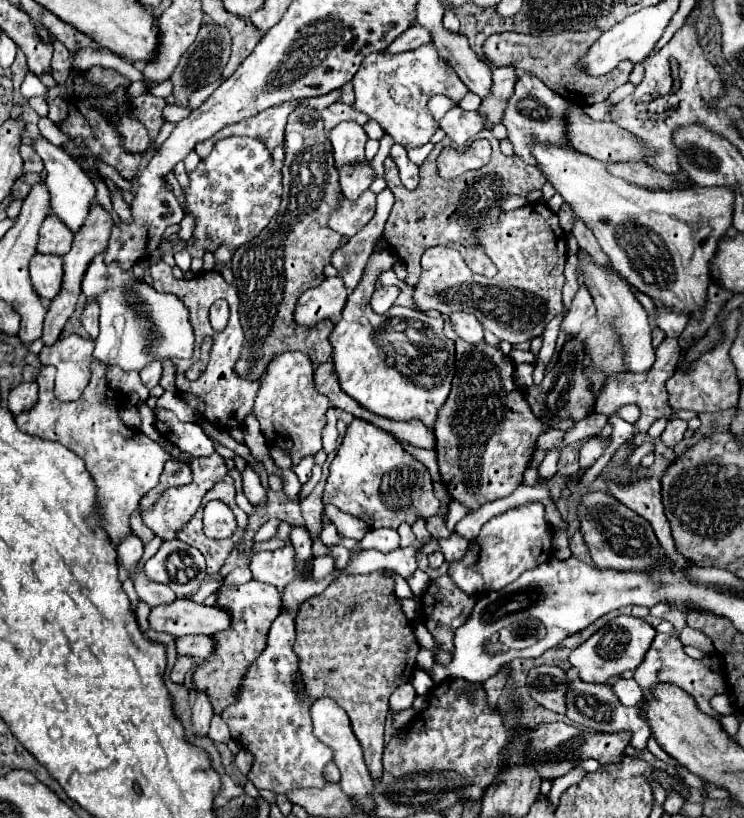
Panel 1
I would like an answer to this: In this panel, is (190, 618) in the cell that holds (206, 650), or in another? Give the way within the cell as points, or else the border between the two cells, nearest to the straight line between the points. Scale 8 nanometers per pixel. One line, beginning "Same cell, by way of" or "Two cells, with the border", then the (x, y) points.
Two cells, with the border (176, 637), (181, 638), (182, 636), (194, 634), (213, 636)

